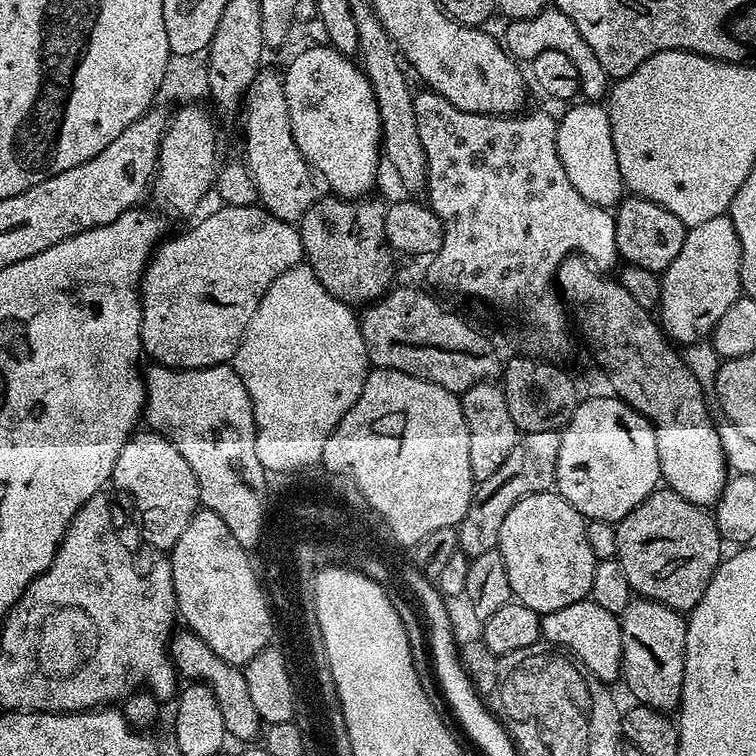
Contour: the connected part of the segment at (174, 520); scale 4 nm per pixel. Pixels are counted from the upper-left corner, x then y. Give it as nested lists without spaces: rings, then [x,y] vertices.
[[[140,430],[129,436],[122,446],[122,454],[118,454],[118,462],[114,462],[111,483],[117,484],[136,503],[136,508],[140,511],[140,520],[149,532],[148,540],[156,548],[171,550],[178,538],[182,538],[182,530],[186,530],[192,515],[201,507],[200,487],[194,478],[194,470],[190,470],[190,462],[186,462],[186,458],[178,454],[178,446],[174,446],[166,437],[159,436],[151,430]]]

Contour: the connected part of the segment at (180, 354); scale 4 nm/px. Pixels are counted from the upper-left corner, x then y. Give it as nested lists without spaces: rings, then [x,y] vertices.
[[[220,206],[217,212],[209,214],[205,220],[197,222],[193,228],[185,230],[181,236],[173,240],[167,239],[153,253],[148,261],[138,289],[140,301],[140,346],[145,357],[157,364],[164,364],[167,368],[209,368],[219,364],[227,364],[235,357],[241,338],[246,334],[250,318],[254,318],[254,310],[258,310],[258,302],[266,294],[268,287],[286,270],[290,270],[295,264],[304,260],[304,247],[300,241],[299,231],[289,221],[279,220],[274,214],[270,214],[263,206]]]

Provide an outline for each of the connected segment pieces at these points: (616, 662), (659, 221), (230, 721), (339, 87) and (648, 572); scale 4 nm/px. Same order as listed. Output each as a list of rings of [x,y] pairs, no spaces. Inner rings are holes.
[[[579,600],[562,610],[543,613],[540,634],[547,643],[572,653],[589,673],[605,682],[619,681],[622,676],[622,630],[617,613],[598,606],[593,600]]]
[[[629,195],[620,201],[614,215],[616,241],[621,261],[634,266],[642,266],[642,270],[663,274],[670,266],[670,262],[674,262],[674,258],[678,258],[678,250],[682,250],[686,229],[681,220],[674,218],[674,214],[670,214],[670,210],[641,196]]]
[[[187,630],[180,631],[177,631],[170,641],[170,655],[177,673],[185,681],[199,682],[211,687],[214,698],[218,698],[222,722],[226,722],[229,737],[237,736],[240,740],[250,740],[246,742],[255,741],[261,735],[262,721],[258,710],[254,710],[254,702],[250,698],[243,671],[237,665],[226,664],[222,658],[218,658],[218,654],[214,654],[214,650],[210,650],[210,646],[206,646],[206,642],[198,638],[198,634]]]
[[[308,48],[300,52],[282,72],[286,106],[290,110],[290,128],[294,142],[302,150],[302,158],[321,181],[329,184],[335,195],[345,198],[364,198],[369,195],[376,171],[382,168],[382,137],[378,102],[374,98],[372,84],[364,75],[359,63],[337,48]]]
[[[667,486],[657,487],[626,518],[616,524],[618,546],[614,559],[626,570],[626,579],[630,582],[633,593],[645,600],[653,600],[678,613],[691,613],[698,602],[702,602],[702,594],[706,594],[706,586],[710,586],[710,578],[720,565],[722,537],[716,526],[713,513],[707,507],[682,498],[674,489]]]

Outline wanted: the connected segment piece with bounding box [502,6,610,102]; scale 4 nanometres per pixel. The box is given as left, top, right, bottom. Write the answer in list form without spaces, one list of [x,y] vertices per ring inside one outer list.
[[[549,6],[534,14],[534,18],[514,20],[507,26],[509,28],[505,30],[504,36],[502,35],[502,40],[517,61],[531,62],[538,54],[542,54],[542,50],[559,50],[561,54],[566,54],[566,58],[570,58],[570,62],[574,62],[578,70],[583,99],[588,102],[600,102],[605,99],[610,88],[610,77],[606,70],[602,70],[602,62],[598,62],[598,57],[595,56],[594,50],[590,50],[586,38],[578,34],[578,26],[574,26],[574,22],[570,22],[570,18],[562,14],[562,10]]]

